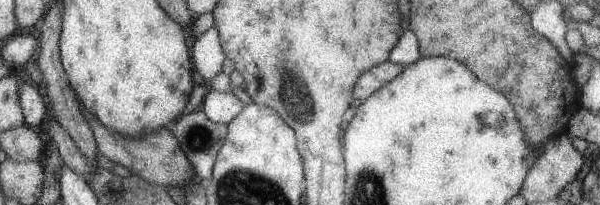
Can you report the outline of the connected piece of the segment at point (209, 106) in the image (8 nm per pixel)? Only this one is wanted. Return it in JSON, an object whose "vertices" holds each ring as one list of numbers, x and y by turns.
{"vertices":[[212,91,204,96,200,109,212,122,227,125,243,110,244,106,231,91]]}

